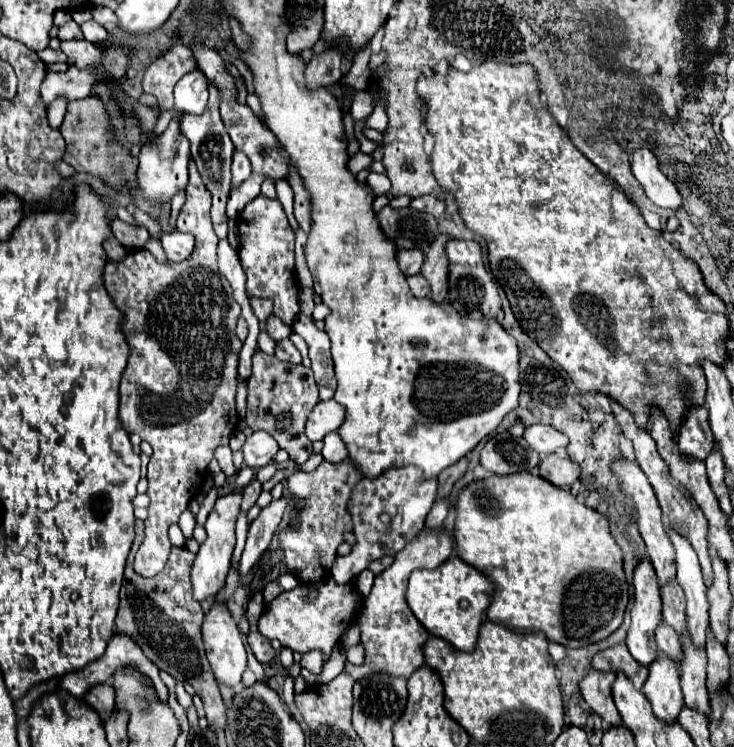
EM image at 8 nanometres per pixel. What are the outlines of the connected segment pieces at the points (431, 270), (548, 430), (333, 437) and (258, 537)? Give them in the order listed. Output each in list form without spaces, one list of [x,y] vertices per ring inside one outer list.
[[[437,235],[435,241],[429,247],[429,253],[425,255],[425,263],[421,267],[421,275],[429,281],[431,285],[431,299],[433,301],[443,301],[447,297],[447,253],[445,253],[445,243],[451,241],[451,235]]]
[[[531,425],[525,431],[525,441],[541,455],[555,453],[561,447],[567,447],[567,437],[549,425]]]
[[[333,431],[333,433],[329,433],[325,439],[323,439],[323,443],[325,443],[325,447],[323,447],[323,457],[327,459],[327,461],[331,461],[331,463],[339,463],[339,461],[343,461],[343,459],[347,459],[347,447],[343,445],[343,439]]]
[[[283,495],[281,499],[271,501],[267,507],[263,507],[259,517],[249,525],[247,545],[245,545],[245,551],[241,557],[241,571],[243,573],[253,569],[255,563],[259,561],[259,557],[263,555],[263,551],[269,547],[287,507],[289,507],[289,497]]]

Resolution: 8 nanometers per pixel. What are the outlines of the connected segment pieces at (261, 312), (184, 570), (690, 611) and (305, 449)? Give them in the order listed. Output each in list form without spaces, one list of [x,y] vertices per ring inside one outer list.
[[[251,299],[251,309],[253,309],[255,317],[263,323],[271,315],[271,301],[267,301],[267,299]]]
[[[171,549],[171,557],[167,561],[167,567],[151,577],[143,579],[135,575],[133,571],[133,553],[127,559],[125,565],[125,579],[121,585],[121,605],[117,611],[117,633],[131,635],[139,647],[143,649],[145,657],[149,657],[161,671],[167,671],[175,679],[181,679],[185,683],[191,683],[195,693],[201,697],[207,721],[223,729],[225,725],[225,705],[215,681],[215,675],[211,673],[209,661],[205,657],[205,649],[201,643],[201,623],[203,623],[203,611],[199,601],[193,597],[191,589],[191,565],[195,555],[187,549]]]
[[[667,529],[673,547],[677,551],[677,581],[687,595],[687,631],[691,641],[705,649],[709,617],[707,617],[707,587],[701,577],[701,567],[697,555],[687,539]]]
[[[255,351],[253,355],[253,375],[249,377],[249,393],[247,393],[247,425],[257,431],[263,429],[275,441],[281,449],[289,453],[289,457],[301,465],[311,455],[311,441],[305,435],[305,421],[315,403],[317,397],[317,385],[313,379],[311,369],[303,365],[291,365],[285,361],[279,361],[277,357],[269,357],[263,351]]]

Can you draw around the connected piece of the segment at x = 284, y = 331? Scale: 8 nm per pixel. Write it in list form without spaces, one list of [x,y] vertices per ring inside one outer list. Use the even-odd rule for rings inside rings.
[[[271,315],[271,317],[267,319],[267,323],[265,323],[265,331],[267,331],[269,337],[275,339],[275,341],[287,339],[287,337],[291,335],[291,327],[285,325],[283,321],[279,321],[279,317],[275,317],[275,315]]]

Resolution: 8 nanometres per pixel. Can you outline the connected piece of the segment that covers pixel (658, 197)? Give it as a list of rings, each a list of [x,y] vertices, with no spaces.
[[[641,147],[631,155],[631,169],[635,179],[643,185],[647,197],[655,205],[663,209],[673,209],[673,211],[683,205],[683,197],[677,185],[661,173],[657,157],[649,149]]]

